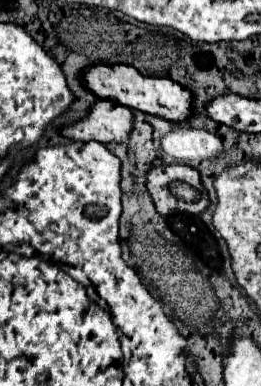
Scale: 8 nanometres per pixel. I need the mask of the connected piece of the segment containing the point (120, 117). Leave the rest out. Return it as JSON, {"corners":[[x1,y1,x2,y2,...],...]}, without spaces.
{"corners":[[98,101,94,105,94,109,90,111,90,115,84,119,84,121,78,121,74,125,68,125,64,127,64,135,74,139,74,141,100,141,100,143,126,143,130,141,130,133,134,131,134,123,136,123,136,117,134,117,134,111,126,105,114,105,114,101]]}

